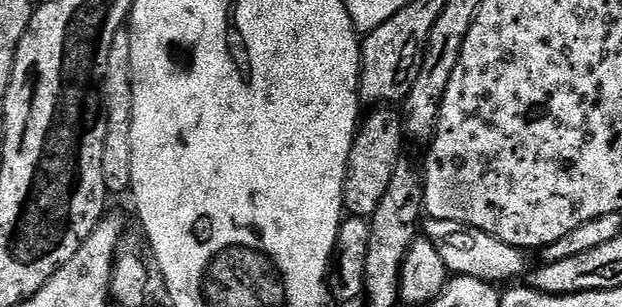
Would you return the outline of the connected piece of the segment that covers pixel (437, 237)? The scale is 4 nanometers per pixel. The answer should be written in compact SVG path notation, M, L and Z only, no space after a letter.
M427 219L424 224L424 236L440 252L440 258L444 258L447 273L454 276L471 276L495 286L502 286L507 282L517 281L514 280L517 276L527 275L527 253L523 249L514 248L508 242L479 228L469 228L468 225L458 224L454 220Z

